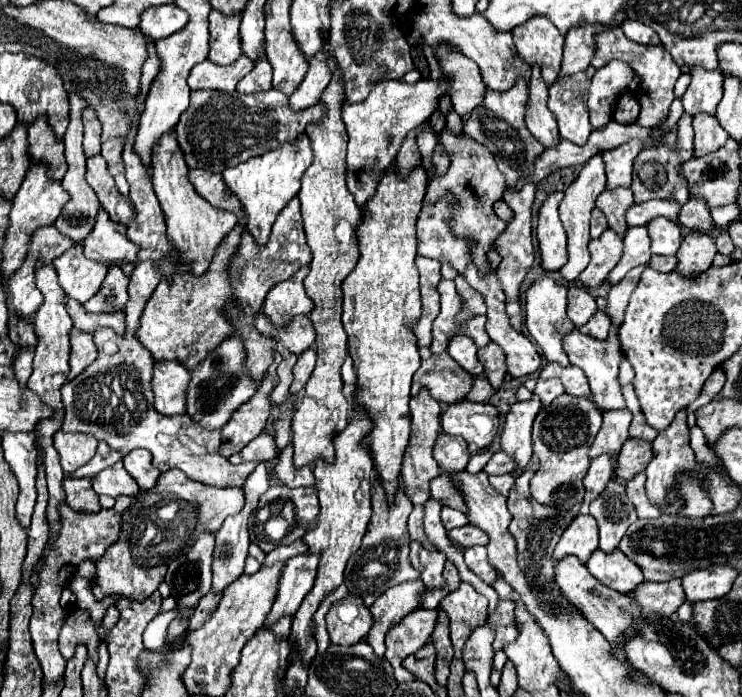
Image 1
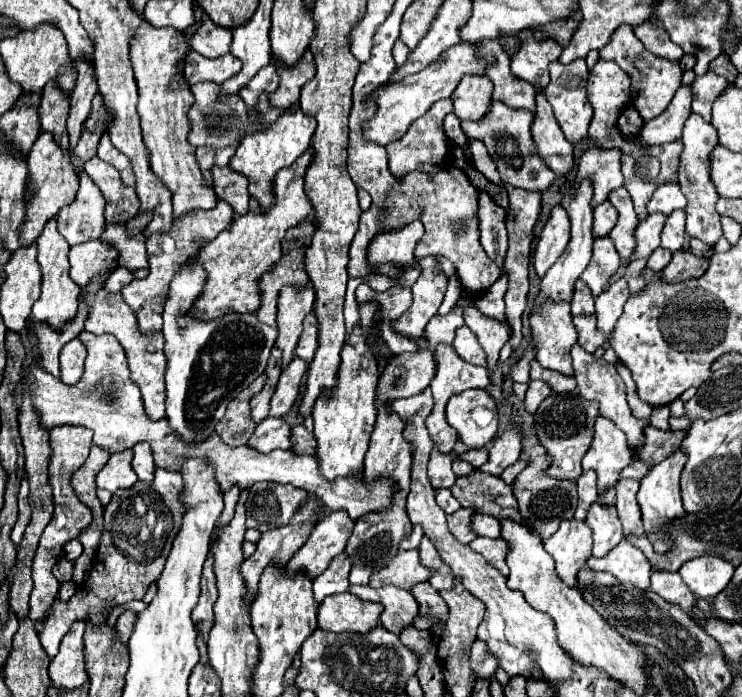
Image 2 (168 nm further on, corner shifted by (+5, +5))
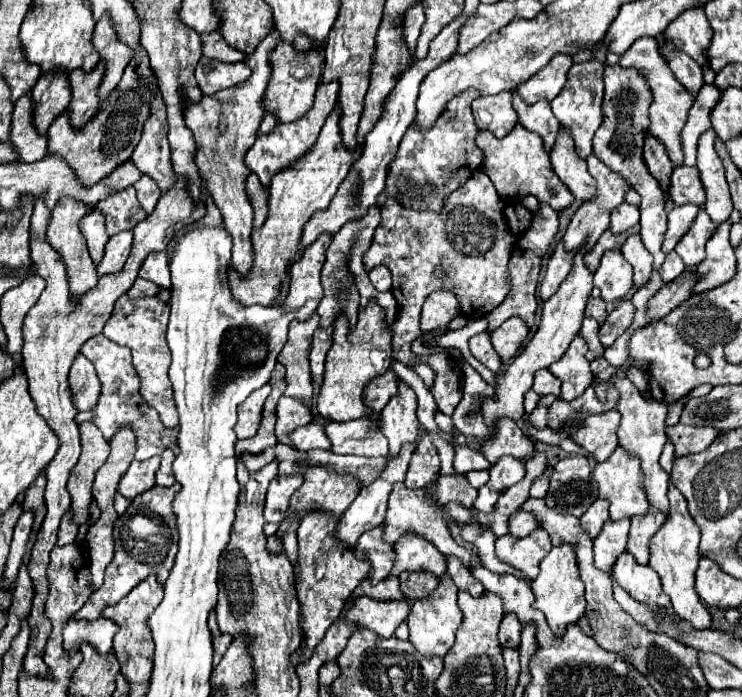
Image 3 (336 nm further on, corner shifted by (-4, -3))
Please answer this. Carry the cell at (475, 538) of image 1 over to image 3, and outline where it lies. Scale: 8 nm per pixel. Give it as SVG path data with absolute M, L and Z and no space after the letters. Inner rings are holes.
M516 511L516 515L512 515L512 519L508 519L508 533L510 535L526 537L534 529L536 529L536 519L532 519L532 515L528 515L524 511Z

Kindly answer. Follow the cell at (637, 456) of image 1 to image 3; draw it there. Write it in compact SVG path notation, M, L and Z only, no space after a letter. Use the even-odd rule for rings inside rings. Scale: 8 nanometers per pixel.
M678 423L676 427L666 427L666 437L670 443L674 443L676 457L704 451L718 435L720 431L712 427L688 427L682 423Z

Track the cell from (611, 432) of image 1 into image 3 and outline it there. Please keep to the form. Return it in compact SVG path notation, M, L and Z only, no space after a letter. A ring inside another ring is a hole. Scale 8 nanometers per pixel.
M616 447L616 451L604 461L596 463L596 469L592 471L594 481L598 483L600 497L610 501L610 519L618 521L632 515L644 515L648 511L648 499L644 495L644 473L640 471L640 461L634 455L628 455L624 447Z

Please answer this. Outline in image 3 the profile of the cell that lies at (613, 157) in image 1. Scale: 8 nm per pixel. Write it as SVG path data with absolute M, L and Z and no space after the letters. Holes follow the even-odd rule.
M590 155L590 157L586 159L586 163L588 163L590 175L598 181L598 191L596 191L596 197L594 197L594 199L582 203L582 205L578 207L578 211L574 213L574 217L572 217L572 221L570 221L568 229L566 229L566 235L564 235L564 245L566 245L568 251L578 249L578 247L584 245L584 243L586 243L588 249L590 249L590 247L598 241L598 237L608 229L612 209L618 207L620 203L624 203L626 191L632 189L632 187L626 183L626 179L622 179L622 177L616 175L616 173L612 173L612 169L610 169L608 165L604 165L596 155Z

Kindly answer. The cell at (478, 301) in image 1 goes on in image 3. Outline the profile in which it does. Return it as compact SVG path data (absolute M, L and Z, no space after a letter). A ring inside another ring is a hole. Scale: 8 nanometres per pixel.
M386 371L384 375L378 375L376 379L372 379L372 383L368 383L368 387L364 389L364 401L368 407L372 407L376 413L380 413L384 409L384 405L392 399L392 395L398 393L398 375L394 375L394 371Z

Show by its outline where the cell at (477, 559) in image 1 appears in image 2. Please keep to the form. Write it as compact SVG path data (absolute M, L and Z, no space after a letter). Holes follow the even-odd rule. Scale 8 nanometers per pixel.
M475 537L471 543L471 549L481 553L493 567L497 567L503 575L509 573L507 569L507 563L505 563L505 555L507 555L507 549L509 549L509 543L501 537L497 539L491 539L491 537Z

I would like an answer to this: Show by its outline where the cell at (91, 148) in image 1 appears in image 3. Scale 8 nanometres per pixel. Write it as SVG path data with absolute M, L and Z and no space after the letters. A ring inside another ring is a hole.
M126 67L122 81L112 91L110 99L82 129L75 131L70 125L68 108L52 123L52 127L48 129L48 153L66 159L84 187L96 185L132 155L136 143L140 141L142 125L150 115L150 99L150 91L138 83L134 69Z

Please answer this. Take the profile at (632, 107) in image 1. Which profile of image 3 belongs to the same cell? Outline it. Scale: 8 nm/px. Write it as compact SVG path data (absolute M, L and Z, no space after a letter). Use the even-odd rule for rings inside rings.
M644 135L644 161L650 173L660 181L662 189L668 189L670 183L670 173L672 173L672 161L666 153L666 147L654 137L654 135Z

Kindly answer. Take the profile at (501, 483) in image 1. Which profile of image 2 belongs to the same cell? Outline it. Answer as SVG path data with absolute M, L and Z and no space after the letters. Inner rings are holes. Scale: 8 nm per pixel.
M519 459L515 465L511 465L511 467L507 467L505 471L503 471L503 475L501 475L501 479L505 481L505 483L513 483L515 479L517 479L517 475L527 467L529 463L527 461L523 461L523 459Z

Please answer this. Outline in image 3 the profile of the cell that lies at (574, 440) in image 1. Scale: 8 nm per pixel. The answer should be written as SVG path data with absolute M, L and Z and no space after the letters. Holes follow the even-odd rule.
M606 411L594 415L576 415L576 419L568 419L562 431L570 435L574 443L588 451L596 459L596 463L608 459L618 445L616 427L620 423L620 413Z

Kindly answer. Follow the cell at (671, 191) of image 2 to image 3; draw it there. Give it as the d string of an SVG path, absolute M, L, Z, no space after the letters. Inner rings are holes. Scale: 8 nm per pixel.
M674 167L668 195L676 207L682 207L684 203L692 203L696 207L704 205L706 195L696 171L696 167Z

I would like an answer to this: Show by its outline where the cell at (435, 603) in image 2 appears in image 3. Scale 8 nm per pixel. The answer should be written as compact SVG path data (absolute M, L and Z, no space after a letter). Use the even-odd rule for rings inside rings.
M402 573L400 575L400 589L406 593L408 599L426 599L432 591L440 585L440 579L428 573Z

